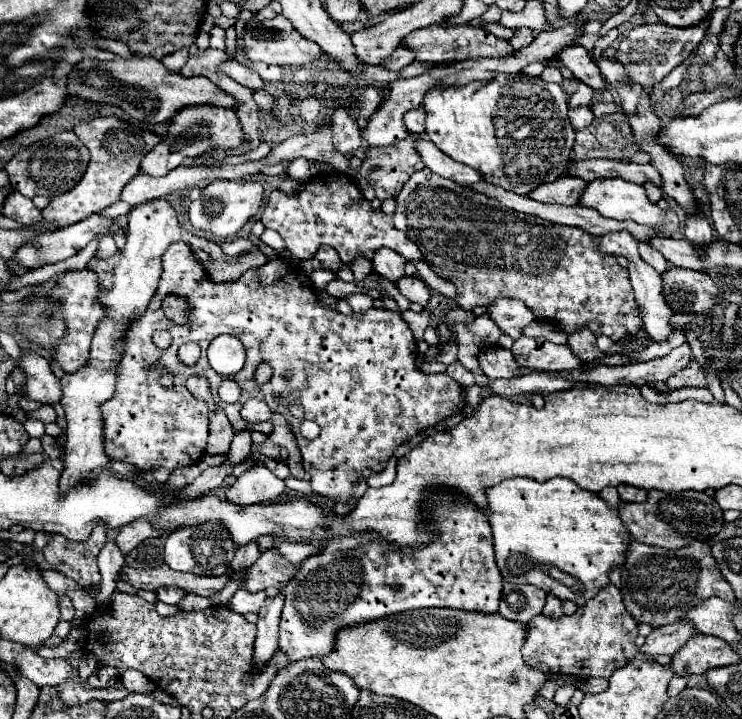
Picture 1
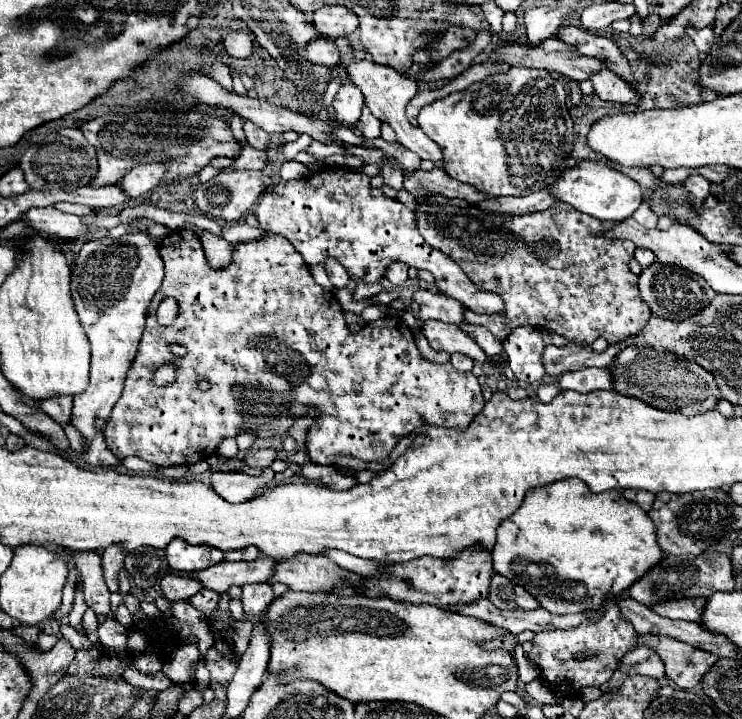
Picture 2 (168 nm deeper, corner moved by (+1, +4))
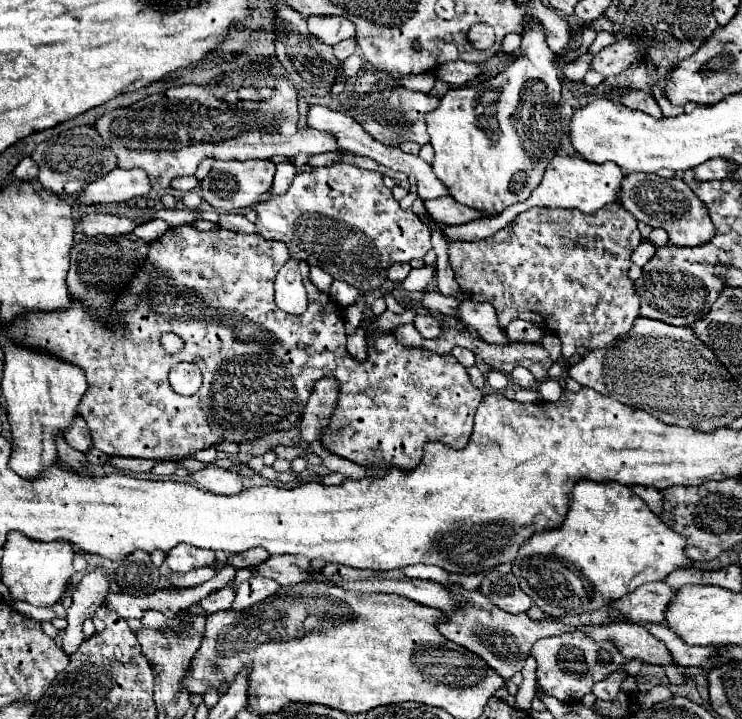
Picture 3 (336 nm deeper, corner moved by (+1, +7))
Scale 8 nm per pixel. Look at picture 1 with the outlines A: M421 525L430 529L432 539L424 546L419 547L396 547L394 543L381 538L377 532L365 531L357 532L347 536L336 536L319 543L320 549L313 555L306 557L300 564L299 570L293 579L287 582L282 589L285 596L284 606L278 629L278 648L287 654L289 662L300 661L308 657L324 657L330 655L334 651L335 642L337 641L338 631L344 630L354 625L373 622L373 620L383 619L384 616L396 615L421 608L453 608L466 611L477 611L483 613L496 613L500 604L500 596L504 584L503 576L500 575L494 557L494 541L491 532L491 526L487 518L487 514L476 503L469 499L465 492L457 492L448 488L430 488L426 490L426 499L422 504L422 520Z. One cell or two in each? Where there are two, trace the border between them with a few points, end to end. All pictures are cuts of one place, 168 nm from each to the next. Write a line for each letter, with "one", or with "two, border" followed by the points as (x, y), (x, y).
A: one

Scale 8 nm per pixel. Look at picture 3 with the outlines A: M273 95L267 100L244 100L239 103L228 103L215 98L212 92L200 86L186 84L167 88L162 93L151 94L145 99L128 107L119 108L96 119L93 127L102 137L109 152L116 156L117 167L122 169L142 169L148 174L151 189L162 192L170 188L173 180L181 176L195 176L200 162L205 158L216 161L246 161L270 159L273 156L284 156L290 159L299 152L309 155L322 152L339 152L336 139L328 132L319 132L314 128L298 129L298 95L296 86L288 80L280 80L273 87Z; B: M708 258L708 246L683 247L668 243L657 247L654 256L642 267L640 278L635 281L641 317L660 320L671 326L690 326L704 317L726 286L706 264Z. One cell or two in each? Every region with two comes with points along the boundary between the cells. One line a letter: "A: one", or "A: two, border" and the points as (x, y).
A: one
B: one

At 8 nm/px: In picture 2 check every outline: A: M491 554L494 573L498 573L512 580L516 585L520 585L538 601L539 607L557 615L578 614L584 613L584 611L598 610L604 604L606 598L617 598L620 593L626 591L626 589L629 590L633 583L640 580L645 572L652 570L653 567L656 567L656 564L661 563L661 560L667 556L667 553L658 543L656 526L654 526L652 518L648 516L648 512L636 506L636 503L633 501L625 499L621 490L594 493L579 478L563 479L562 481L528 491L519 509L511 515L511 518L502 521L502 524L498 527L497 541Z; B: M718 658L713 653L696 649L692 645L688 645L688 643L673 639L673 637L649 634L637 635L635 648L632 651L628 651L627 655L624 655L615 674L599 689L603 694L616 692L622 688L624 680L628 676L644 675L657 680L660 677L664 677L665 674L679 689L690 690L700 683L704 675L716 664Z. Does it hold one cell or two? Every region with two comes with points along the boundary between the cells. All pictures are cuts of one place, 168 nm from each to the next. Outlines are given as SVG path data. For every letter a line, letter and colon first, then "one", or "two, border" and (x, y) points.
A: one
B: two, border (635, 646), (649, 646), (661, 660), (665, 673)

